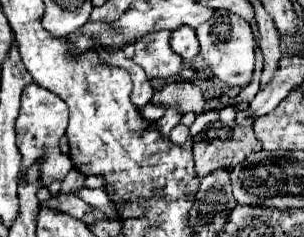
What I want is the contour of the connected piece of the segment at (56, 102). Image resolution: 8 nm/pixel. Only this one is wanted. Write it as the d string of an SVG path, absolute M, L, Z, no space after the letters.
M31 83L25 87L25 93L21 97L21 113L17 117L17 147L23 155L21 171L25 171L29 165L33 165L37 159L43 157L43 185L47 187L53 179L63 179L71 169L69 157L61 155L59 151L59 139L63 137L67 129L67 105L61 101L61 97L53 95L47 89L41 89L39 85Z

